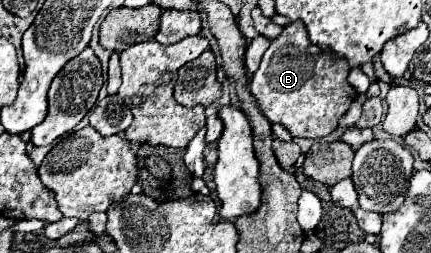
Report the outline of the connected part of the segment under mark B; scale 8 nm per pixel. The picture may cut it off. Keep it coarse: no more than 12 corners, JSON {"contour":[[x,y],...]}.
{"contour":[[292,21],[250,91],[292,137],[338,127],[348,61]]}

